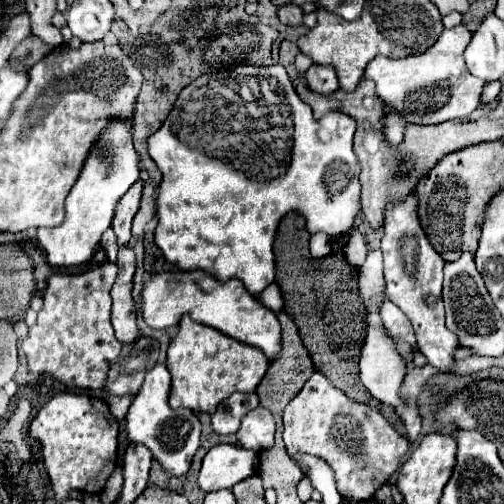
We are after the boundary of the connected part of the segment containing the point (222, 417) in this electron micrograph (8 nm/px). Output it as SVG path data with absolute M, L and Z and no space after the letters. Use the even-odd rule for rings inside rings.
M234 393L226 401L222 401L212 415L212 429L218 435L236 433L240 427L240 419L258 407L256 393Z

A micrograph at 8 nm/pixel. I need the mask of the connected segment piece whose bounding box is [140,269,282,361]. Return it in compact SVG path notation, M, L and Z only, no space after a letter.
M198 269L174 271L174 273L162 271L144 279L144 287L140 295L142 295L142 319L152 329L176 327L180 317L188 313L192 321L218 329L220 333L240 343L260 349L262 353L266 353L268 361L274 361L274 357L278 357L282 345L280 321L272 309L264 307L254 295L246 291L242 281L218 283L216 279L212 279L210 275L206 277L206 273Z

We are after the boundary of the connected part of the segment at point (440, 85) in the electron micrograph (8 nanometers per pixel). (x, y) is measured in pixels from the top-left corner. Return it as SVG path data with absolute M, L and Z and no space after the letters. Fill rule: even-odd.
M464 25L444 29L438 41L424 53L404 59L390 59L382 55L374 57L366 65L362 79L374 81L378 97L392 109L398 109L400 117L408 123L436 125L450 119L468 117L478 107L478 99L484 87L480 79L470 75L462 57L470 39L472 33Z

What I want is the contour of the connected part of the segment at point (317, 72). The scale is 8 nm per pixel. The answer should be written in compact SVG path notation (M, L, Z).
M310 65L310 69L302 77L306 81L306 87L312 89L314 93L330 95L338 89L338 77L336 77L336 71L332 67Z

